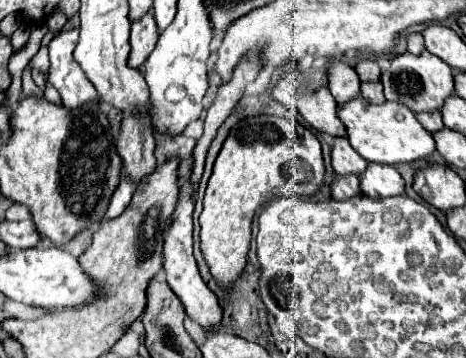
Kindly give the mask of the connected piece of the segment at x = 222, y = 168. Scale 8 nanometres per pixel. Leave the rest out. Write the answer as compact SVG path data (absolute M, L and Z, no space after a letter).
M256 115L236 123L216 157L200 215L200 247L216 281L230 285L242 273L242 267L246 267L252 217L266 201L286 195L310 197L318 191L322 179L324 161L320 141L296 119Z

